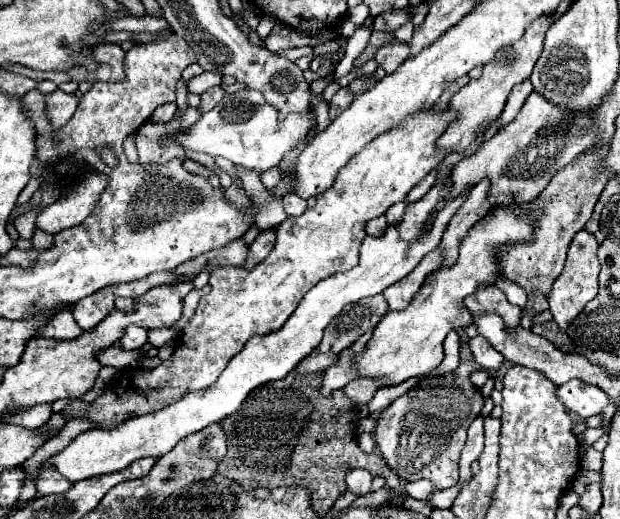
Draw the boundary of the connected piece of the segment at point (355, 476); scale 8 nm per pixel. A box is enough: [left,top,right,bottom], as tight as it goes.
[346,469,372,495]

